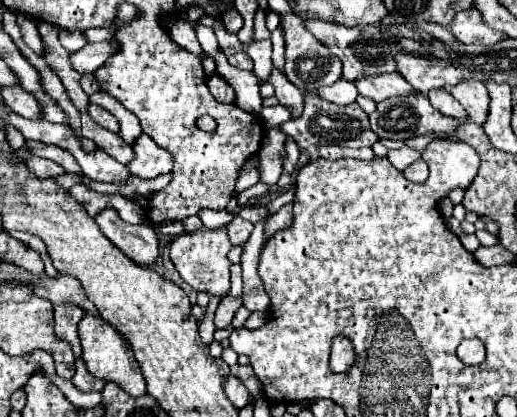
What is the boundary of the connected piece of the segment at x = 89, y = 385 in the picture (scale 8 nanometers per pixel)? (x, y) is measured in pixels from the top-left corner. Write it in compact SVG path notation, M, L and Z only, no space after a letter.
M82 358L76 360L76 374L74 374L72 382L74 382L80 390L84 390L84 392L88 392L88 390L98 390L98 392L100 392L100 390L104 388L104 384L106 384L106 380L100 380L100 378L96 378L96 376L92 376L92 374L88 372L88 368L84 366L84 360L82 360Z

